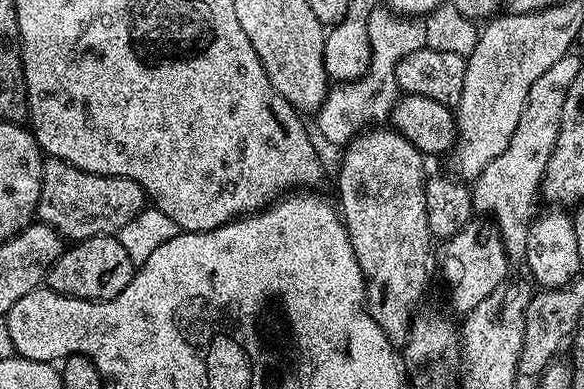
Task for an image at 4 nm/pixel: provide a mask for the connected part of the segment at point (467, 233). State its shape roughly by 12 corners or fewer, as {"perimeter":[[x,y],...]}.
{"perimeter":[[473,218],[443,248],[466,314],[508,279],[499,227]]}

